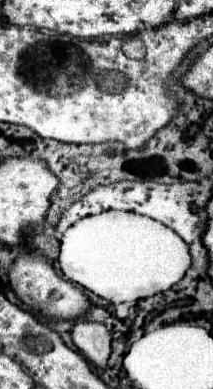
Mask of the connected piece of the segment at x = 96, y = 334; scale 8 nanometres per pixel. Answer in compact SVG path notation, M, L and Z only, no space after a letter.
M77 321L73 327L73 343L97 367L105 369L111 355L111 333L101 323Z

